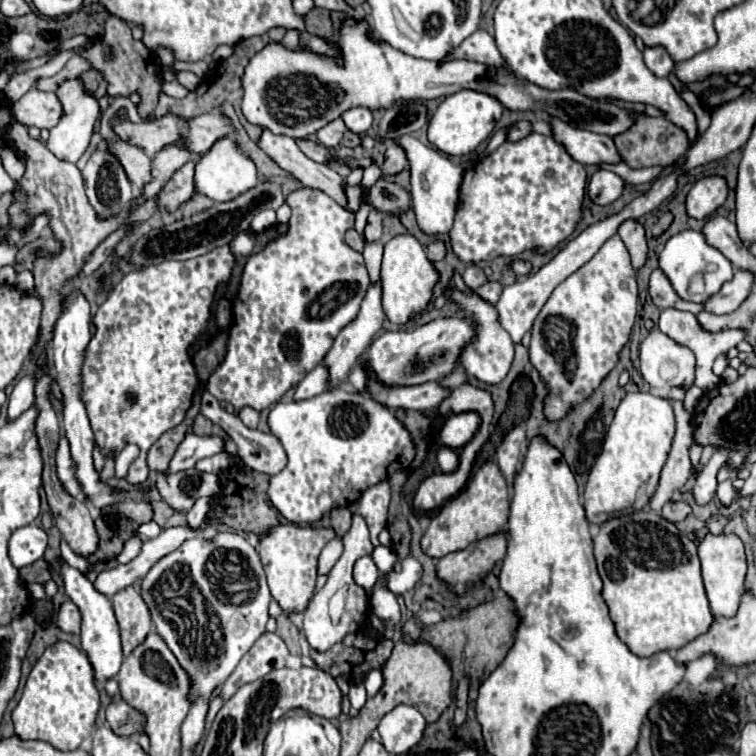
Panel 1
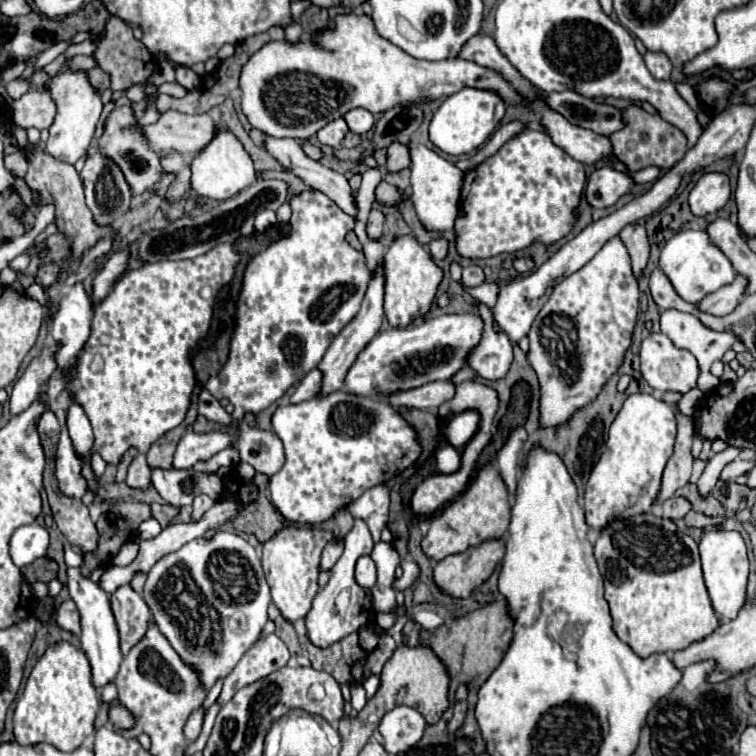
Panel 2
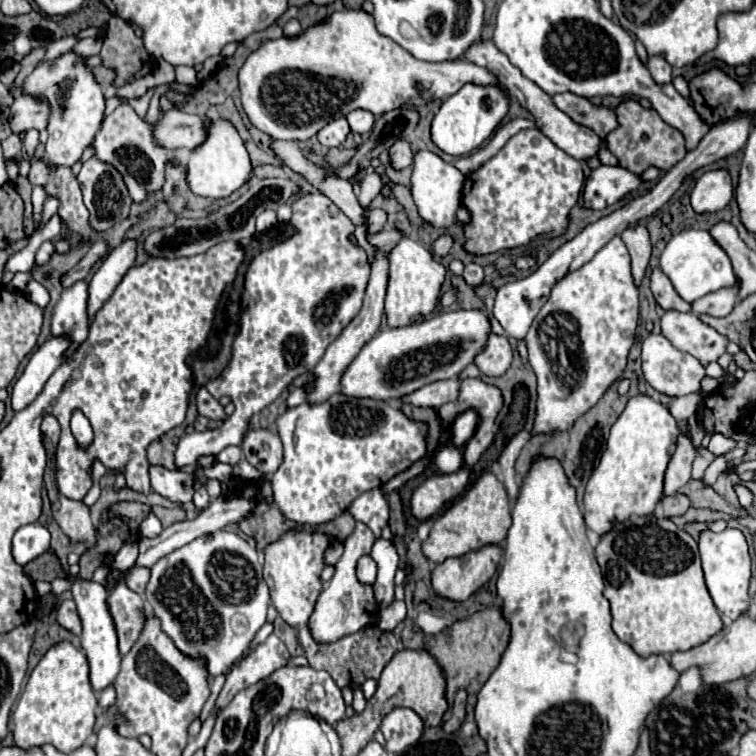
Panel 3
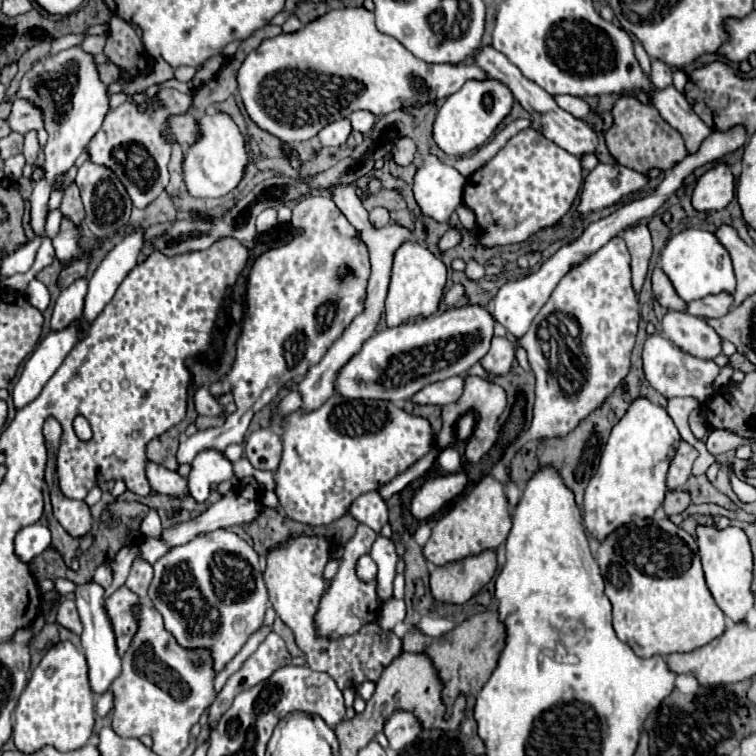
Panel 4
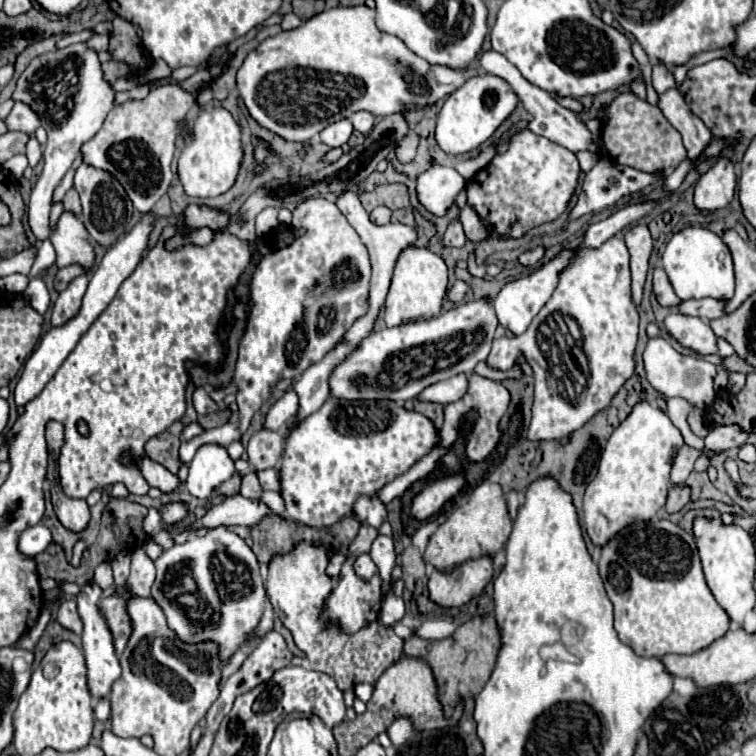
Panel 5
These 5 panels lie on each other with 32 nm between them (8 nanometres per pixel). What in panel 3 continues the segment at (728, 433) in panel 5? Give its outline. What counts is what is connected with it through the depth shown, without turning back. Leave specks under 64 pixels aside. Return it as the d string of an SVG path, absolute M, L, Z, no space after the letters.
M714 434L710 438L710 452L712 454L724 454L724 452L728 452L734 446L736 446L736 442L730 440L730 438L726 438L726 436L722 436L722 434Z

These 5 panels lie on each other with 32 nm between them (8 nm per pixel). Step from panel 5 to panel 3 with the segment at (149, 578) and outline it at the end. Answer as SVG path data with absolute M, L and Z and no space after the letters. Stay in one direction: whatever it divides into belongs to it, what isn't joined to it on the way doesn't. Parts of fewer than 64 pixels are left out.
M132 568L130 576L128 576L128 588L134 590L136 594L144 594L144 588L148 584L148 578L150 578L150 570L148 568Z

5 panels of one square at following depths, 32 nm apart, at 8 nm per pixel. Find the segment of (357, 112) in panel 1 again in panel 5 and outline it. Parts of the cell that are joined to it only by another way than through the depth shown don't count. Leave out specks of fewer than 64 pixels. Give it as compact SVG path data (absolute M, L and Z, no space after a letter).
M354 112L350 116L350 120L354 124L354 130L358 130L362 134L368 134L374 128L374 124L376 124L376 116L370 114L370 112Z

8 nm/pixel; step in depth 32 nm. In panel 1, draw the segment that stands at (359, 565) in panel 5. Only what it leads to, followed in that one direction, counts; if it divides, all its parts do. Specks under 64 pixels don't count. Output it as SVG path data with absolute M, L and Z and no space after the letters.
M362 556L354 564L354 582L362 586L366 592L372 590L372 586L378 580L378 568L370 556Z

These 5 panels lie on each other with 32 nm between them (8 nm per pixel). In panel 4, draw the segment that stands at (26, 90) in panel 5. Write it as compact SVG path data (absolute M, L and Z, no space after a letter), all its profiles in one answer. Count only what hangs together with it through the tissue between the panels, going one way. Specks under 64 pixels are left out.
M74 46L64 52L58 52L56 56L46 56L38 60L34 68L22 78L16 96L30 100L44 110L44 122L48 132L48 142L44 146L46 176L44 180L34 184L34 192L30 198L32 228L36 234L42 234L46 224L46 204L52 192L54 178L74 166L78 156L88 146L88 142L100 130L102 120L108 112L108 94L106 94L106 86L98 78L98 70L96 64L92 62L92 56L80 50L78 46Z

